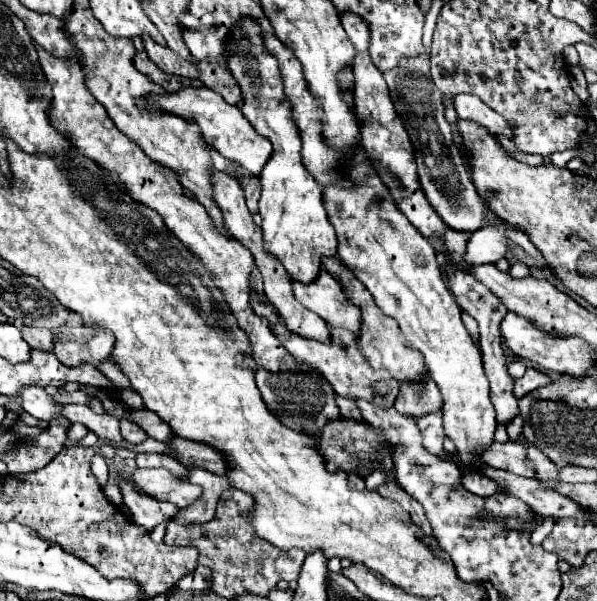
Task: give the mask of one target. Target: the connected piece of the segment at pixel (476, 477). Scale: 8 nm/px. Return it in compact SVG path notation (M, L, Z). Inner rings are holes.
M465 473L463 475L463 485L467 491L479 495L479 497L491 497L495 493L499 493L499 485L485 477L485 475L479 475L479 473Z

